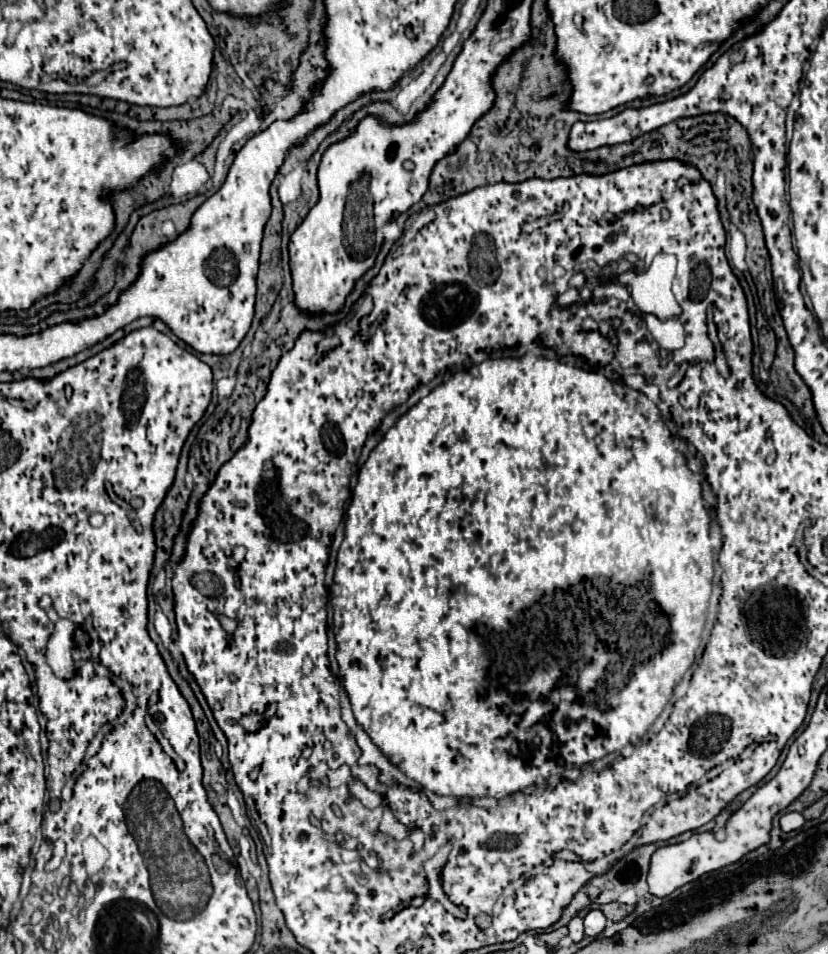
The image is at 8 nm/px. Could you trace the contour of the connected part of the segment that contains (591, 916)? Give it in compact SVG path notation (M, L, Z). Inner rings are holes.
M592 910L592 912L588 912L584 916L584 932L586 932L586 936L596 938L596 936L602 934L604 928L606 928L606 918L604 918L604 914L600 910Z

